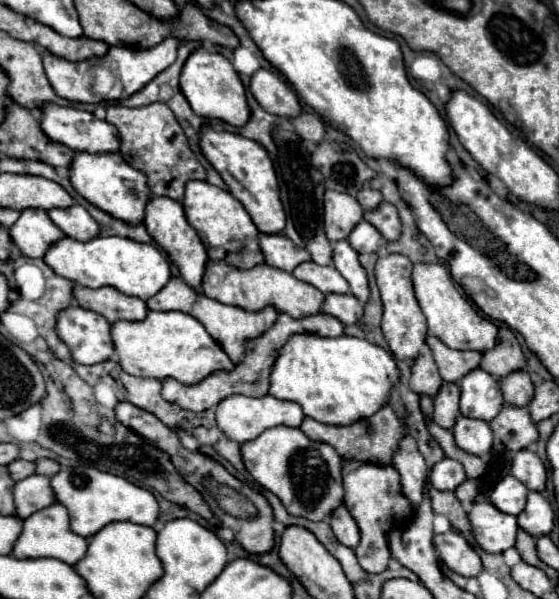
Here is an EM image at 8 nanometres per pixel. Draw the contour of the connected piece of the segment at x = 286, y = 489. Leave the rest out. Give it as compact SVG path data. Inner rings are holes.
M274 426L264 430L258 438L240 446L246 470L266 490L274 492L286 510L308 520L324 520L334 508L342 504L342 464L344 460L326 442L312 442L300 428Z

